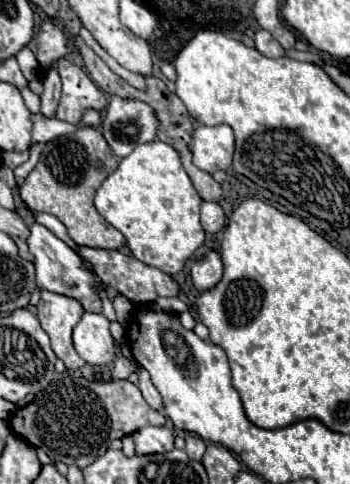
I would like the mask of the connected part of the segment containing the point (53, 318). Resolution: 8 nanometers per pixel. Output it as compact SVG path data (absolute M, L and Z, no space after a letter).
M44 290L42 300L36 308L38 308L38 320L44 332L50 336L54 354L66 364L68 370L84 368L86 362L78 356L78 352L72 346L72 330L78 324L80 316L84 314L80 302Z

